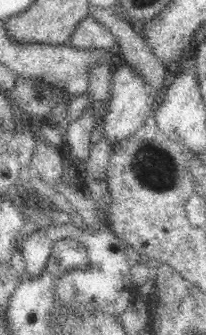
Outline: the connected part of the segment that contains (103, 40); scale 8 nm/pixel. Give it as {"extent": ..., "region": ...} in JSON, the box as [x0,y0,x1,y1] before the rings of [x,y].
{"extent":[70,16,116,51],"region":[[[92,16],[84,18],[76,24],[76,30],[72,32],[70,45],[76,49],[104,49],[105,51],[115,49],[116,37],[106,29],[104,25],[97,22]]]}

